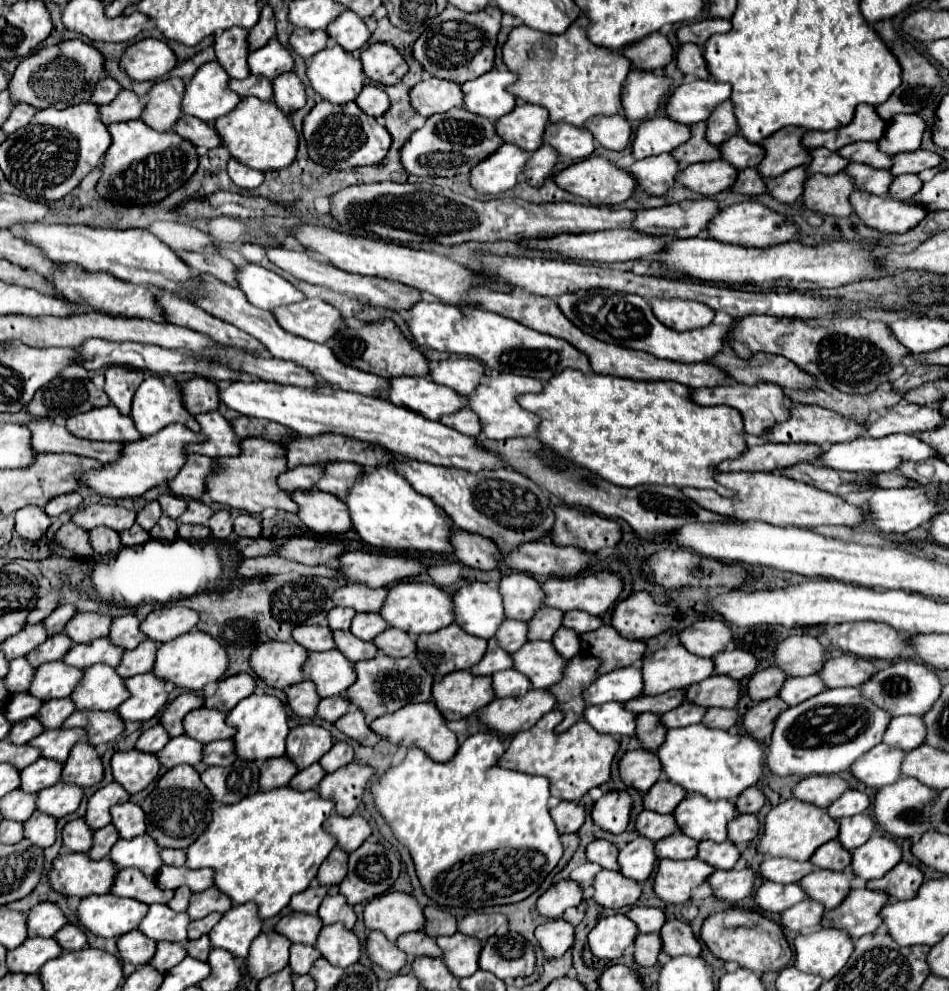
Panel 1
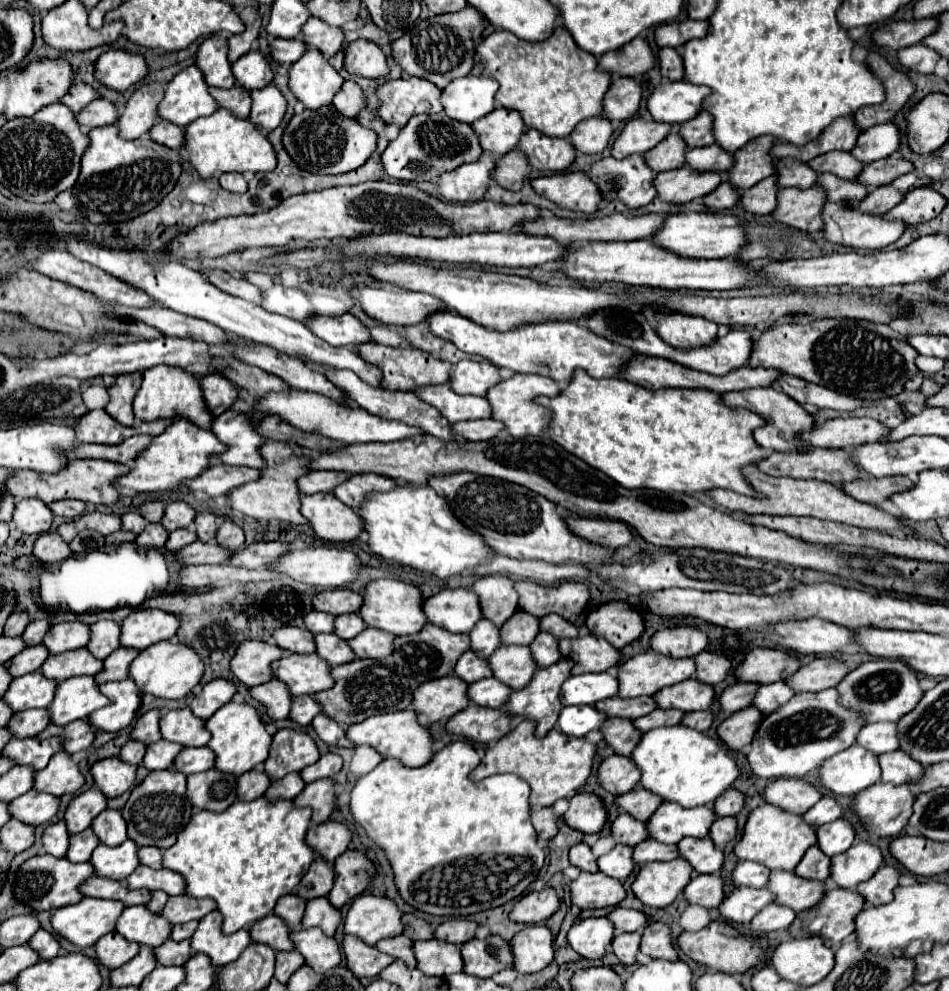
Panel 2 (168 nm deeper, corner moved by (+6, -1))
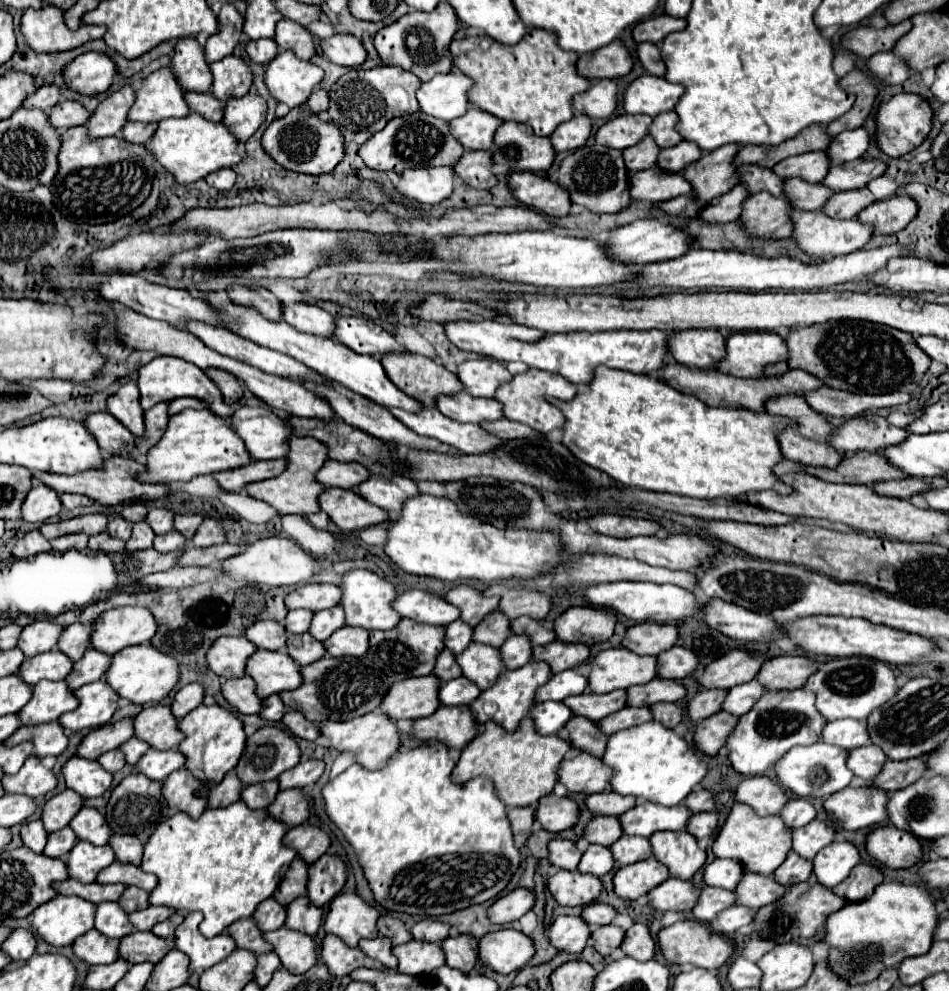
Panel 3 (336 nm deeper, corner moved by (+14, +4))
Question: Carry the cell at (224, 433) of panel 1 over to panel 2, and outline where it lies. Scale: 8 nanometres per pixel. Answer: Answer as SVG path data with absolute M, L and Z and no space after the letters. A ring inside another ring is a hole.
M228 410L216 416L212 432L228 444L228 450L216 456L218 462L232 466L248 466L248 468L264 468L266 462L260 456L260 446L266 438L262 434L254 434L254 418L252 412L236 412Z

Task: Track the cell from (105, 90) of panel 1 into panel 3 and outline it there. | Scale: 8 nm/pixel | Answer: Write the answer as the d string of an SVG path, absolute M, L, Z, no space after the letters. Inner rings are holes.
M42 85L30 99L24 101L24 107L38 107L50 111L62 99L62 89L58 85Z

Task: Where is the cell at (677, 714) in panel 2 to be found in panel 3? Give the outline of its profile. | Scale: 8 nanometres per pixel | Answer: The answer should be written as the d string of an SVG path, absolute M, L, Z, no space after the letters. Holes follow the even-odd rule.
M628 707L628 709L620 709L618 713L612 713L610 717L604 717L602 721L598 721L598 725L606 735L612 735L620 729L628 729L648 721L652 721L650 707Z

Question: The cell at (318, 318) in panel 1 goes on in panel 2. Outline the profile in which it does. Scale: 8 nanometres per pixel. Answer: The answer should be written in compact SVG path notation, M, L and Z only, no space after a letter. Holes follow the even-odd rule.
M344 314L340 318L314 316L306 320L306 326L330 346L358 346L362 342L374 342L368 328L352 314Z

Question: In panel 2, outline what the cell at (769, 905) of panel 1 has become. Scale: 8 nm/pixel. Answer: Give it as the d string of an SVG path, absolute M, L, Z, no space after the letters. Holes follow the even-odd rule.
M736 888L722 900L722 906L718 906L718 912L726 922L746 924L762 910L762 906L772 904L772 900L774 900L774 894L766 888L760 888L760 890Z

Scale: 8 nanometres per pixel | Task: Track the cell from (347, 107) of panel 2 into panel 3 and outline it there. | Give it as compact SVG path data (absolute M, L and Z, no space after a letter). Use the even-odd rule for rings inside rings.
M318 89L310 95L308 103L306 103L310 109L314 109L314 113L322 113L322 111L328 111L330 107L330 97L328 97L328 91L324 89Z

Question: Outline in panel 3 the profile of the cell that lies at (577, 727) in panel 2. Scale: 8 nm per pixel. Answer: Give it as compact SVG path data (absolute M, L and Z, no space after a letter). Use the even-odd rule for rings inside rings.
M558 701L538 703L538 705L534 705L530 715L536 723L538 733L542 733L542 735L556 735L574 717L572 709Z

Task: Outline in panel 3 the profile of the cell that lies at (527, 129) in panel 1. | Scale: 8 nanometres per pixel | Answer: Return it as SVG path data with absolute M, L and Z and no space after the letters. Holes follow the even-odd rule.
M470 105L464 117L450 121L450 129L464 149L490 149L494 143L494 133L502 123L502 119Z

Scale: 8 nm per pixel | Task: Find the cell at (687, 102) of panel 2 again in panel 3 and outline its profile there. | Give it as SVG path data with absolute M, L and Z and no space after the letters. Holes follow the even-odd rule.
M642 75L628 85L624 93L624 109L626 113L644 113L656 117L658 113L672 111L682 95L684 85L670 83L656 75Z

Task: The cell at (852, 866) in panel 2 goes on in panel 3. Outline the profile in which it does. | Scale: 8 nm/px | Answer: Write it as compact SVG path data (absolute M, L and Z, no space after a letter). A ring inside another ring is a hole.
M834 841L814 857L814 875L822 885L832 889L842 883L860 861L860 851L850 841Z

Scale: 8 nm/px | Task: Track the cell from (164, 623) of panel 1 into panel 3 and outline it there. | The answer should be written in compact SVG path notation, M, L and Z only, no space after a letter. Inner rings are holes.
M116 607L100 613L94 623L92 647L114 655L130 645L150 643L158 625L144 607Z

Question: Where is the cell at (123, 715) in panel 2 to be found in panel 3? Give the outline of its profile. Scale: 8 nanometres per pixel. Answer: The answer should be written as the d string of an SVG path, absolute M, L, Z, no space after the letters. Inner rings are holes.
M104 679L84 685L76 691L76 697L80 699L78 709L64 713L60 717L60 723L68 731L82 731L82 729L94 729L110 723L114 711L118 709L118 693L106 685Z

